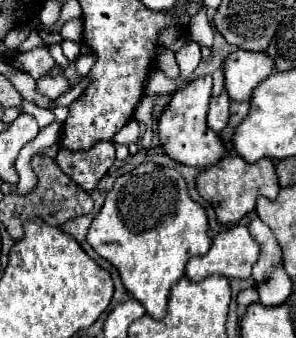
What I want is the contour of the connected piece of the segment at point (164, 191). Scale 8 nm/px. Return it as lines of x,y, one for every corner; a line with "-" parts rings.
143,163
115,181
103,209
89,227
87,243
119,271
125,289
145,307
153,319
165,317
167,295
171,287
185,275
187,261
195,255
205,255
211,247
205,209
187,195
185,179
175,169
159,167
155,163

